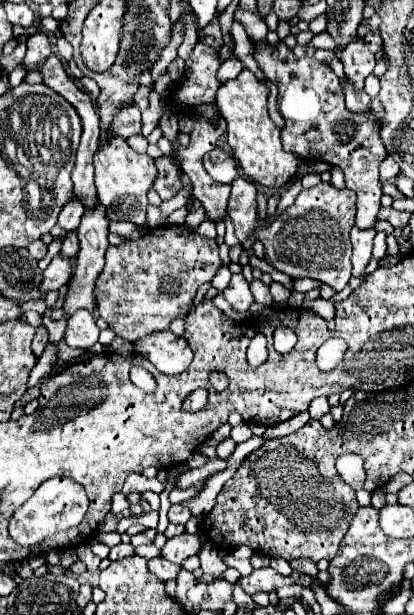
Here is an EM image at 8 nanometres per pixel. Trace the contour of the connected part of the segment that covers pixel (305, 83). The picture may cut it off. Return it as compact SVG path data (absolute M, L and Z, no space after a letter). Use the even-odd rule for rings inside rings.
M258 41L258 45L252 45L258 67L262 69L266 79L270 79L278 87L278 111L286 119L286 125L282 129L284 149L296 153L302 159L326 161L340 167L346 177L346 187L358 195L356 225L360 229L374 227L382 197L378 165L388 155L374 125L374 117L370 113L354 115L346 109L340 81L328 65L316 61L314 57L296 59L282 41L272 45L272 49L268 41Z

